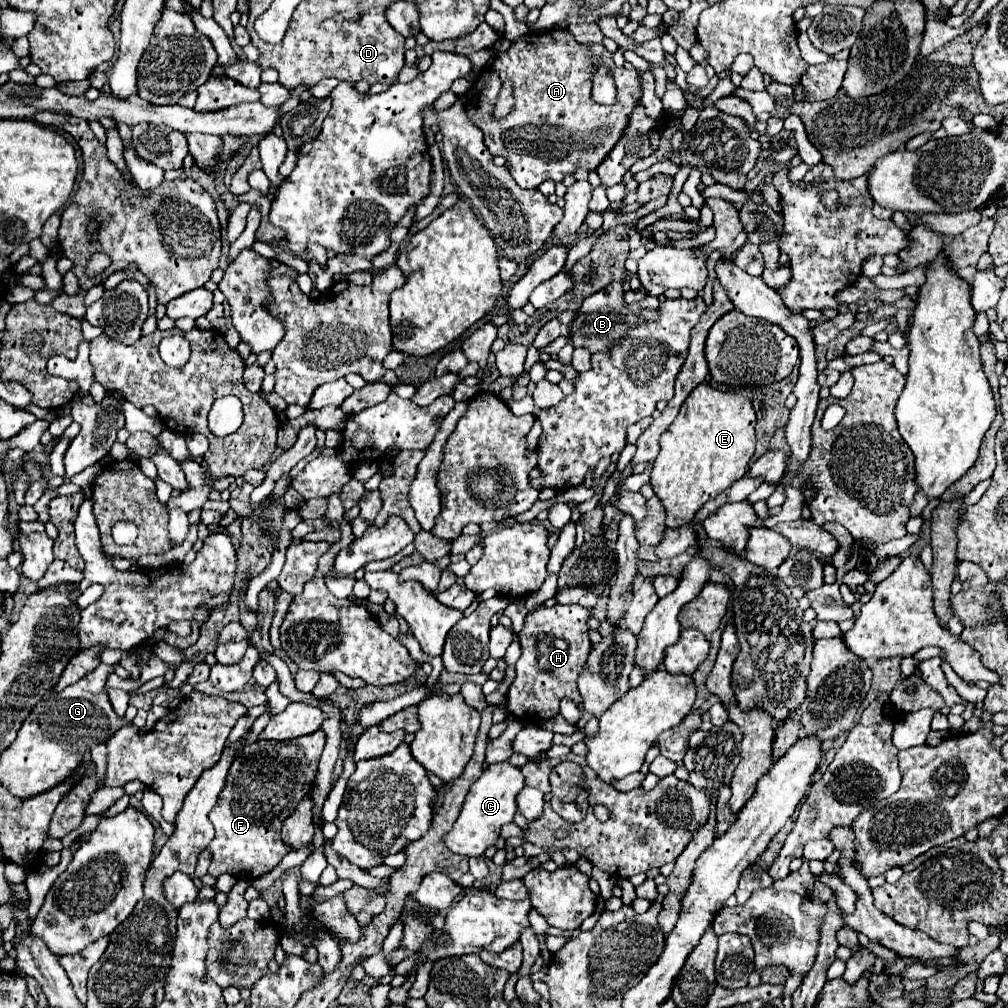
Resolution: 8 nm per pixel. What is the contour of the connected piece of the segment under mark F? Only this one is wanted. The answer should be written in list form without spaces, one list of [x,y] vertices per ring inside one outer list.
[[[317,729],[315,733],[297,737],[293,743],[255,741],[243,749],[231,765],[219,805],[211,811],[215,837],[209,845],[213,853],[209,875],[219,877],[229,873],[237,879],[257,879],[285,857],[285,845],[279,841],[281,823],[307,797],[323,747],[325,731]]]

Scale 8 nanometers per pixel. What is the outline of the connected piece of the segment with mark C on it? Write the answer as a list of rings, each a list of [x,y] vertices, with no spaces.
[[[509,761],[489,765],[483,775],[471,785],[469,795],[463,803],[459,819],[453,823],[451,831],[445,837],[445,845],[459,855],[479,857],[485,853],[487,847],[495,845],[499,839],[499,831],[505,823],[511,823],[517,813],[517,795],[525,787],[525,777],[519,767],[511,765]]]

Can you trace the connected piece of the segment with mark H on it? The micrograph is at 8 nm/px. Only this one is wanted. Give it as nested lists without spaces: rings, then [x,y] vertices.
[[[555,605],[551,609],[541,607],[535,609],[533,613],[527,615],[523,629],[517,633],[519,643],[521,643],[521,659],[517,661],[517,677],[509,687],[507,693],[507,709],[513,715],[533,715],[533,719],[545,719],[545,715],[557,715],[559,713],[559,701],[561,699],[571,699],[571,701],[581,701],[579,689],[577,689],[577,679],[581,671],[587,667],[587,657],[591,651],[591,641],[589,641],[589,617],[591,609],[579,607],[579,605]]]

